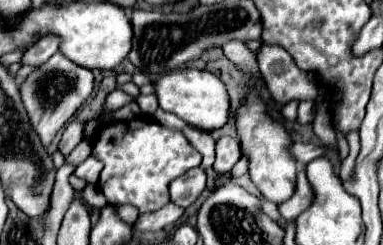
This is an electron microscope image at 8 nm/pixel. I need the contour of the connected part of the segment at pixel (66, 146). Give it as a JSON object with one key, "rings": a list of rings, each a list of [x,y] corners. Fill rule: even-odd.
{"rings":[[[73,119],[73,121],[67,125],[67,129],[63,131],[63,137],[61,137],[61,141],[59,141],[59,153],[61,153],[63,157],[67,157],[67,155],[79,145],[79,141],[83,139],[83,125],[85,125],[85,123]]]}

